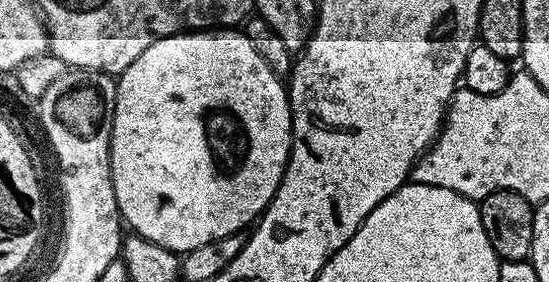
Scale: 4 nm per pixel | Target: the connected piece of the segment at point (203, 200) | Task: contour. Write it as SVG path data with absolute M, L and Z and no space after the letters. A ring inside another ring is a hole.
M218 28L208 32L186 32L155 40L131 68L124 70L116 79L117 95L113 113L113 135L109 141L109 163L111 180L115 188L117 209L121 211L124 225L129 226L138 238L146 238L163 248L174 252L188 252L207 244L211 240L220 240L229 234L244 231L264 211L273 193L279 188L289 162L289 150L293 146L293 113L289 107L289 95L284 81L255 52L255 44L237 28Z

